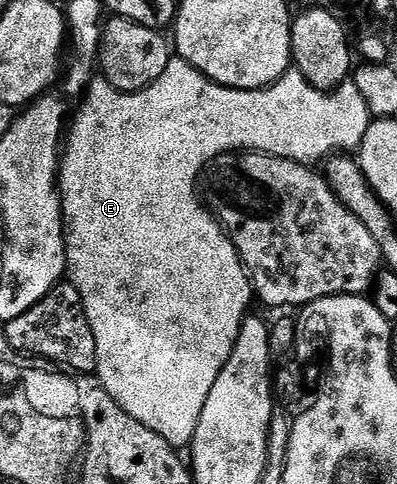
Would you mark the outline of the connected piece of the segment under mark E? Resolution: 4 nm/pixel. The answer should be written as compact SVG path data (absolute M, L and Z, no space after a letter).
M178 57L171 58L169 65L165 65L165 73L161 73L161 77L156 83L149 85L149 89L124 95L106 79L97 77L92 80L81 102L83 104L80 105L79 112L76 115L74 112L73 122L65 139L65 150L61 155L59 197L63 201L63 226L67 236L67 275L77 293L81 293L85 317L89 317L93 341L97 341L97 365L94 374L97 376L97 382L109 393L109 397L113 397L113 401L117 401L117 405L121 405L121 409L125 409L129 417L141 421L141 425L165 437L165 441L169 441L171 447L183 449L197 433L201 409L205 409L205 401L209 401L209 393L213 393L213 385L217 385L217 379L221 377L221 371L225 369L225 363L229 361L233 347L237 345L241 325L249 318L250 311L247 310L251 307L251 299L253 303L251 276L240 261L233 241L219 220L201 202L201 195L197 190L201 176L218 160L215 159L218 155L258 153L292 159L294 163L315 165L318 159L323 161L339 152L354 152L363 144L373 116L354 81L343 83L334 91L319 91L313 85L309 85L309 81L305 81L298 69L292 69L286 71L283 78L277 80L272 87L262 87L260 91L246 91L215 83L193 65Z

